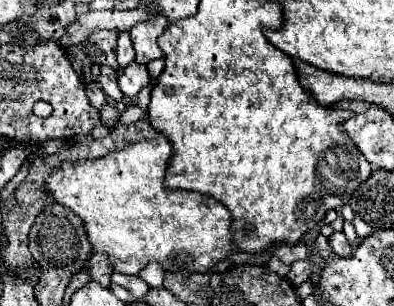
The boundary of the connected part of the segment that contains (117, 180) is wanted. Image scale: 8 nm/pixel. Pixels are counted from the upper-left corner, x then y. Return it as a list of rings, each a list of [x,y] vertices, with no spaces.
[[[158,135],[148,141],[126,145],[124,149],[112,151],[98,159],[90,159],[84,163],[64,163],[46,179],[46,187],[58,203],[72,209],[78,217],[84,219],[92,249],[108,253],[110,263],[118,273],[138,275],[152,261],[160,263],[166,271],[210,273],[212,267],[222,259],[238,253],[230,231],[232,215],[226,205],[216,201],[214,197],[192,191],[166,189],[164,173],[172,157],[172,143],[164,135]]]

